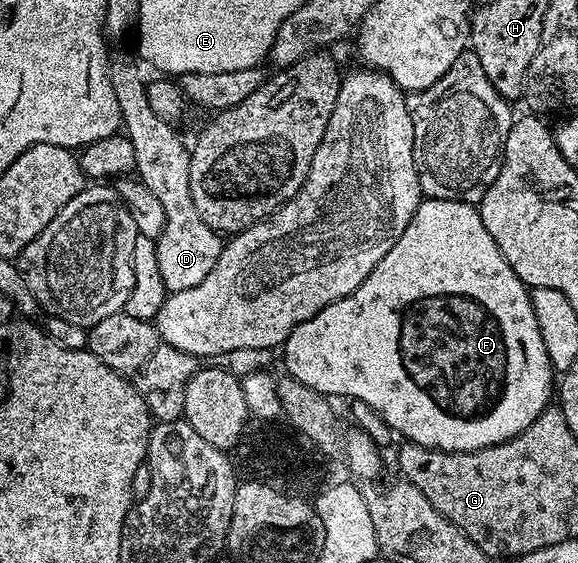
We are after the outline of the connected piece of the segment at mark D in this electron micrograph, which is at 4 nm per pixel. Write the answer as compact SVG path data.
M115 54L110 60L110 84L116 92L116 101L120 104L120 117L126 138L132 141L132 149L136 149L137 178L141 179L152 193L160 199L160 205L164 207L164 229L156 240L156 261L160 261L160 277L164 277L164 285L167 292L192 289L212 273L216 261L220 257L224 246L224 239L219 232L214 231L196 213L196 205L192 201L190 192L190 147L177 135L175 124L168 121L160 121L156 112L148 106L148 93L146 92L147 80L142 79L143 68L133 58L128 59L124 55Z

